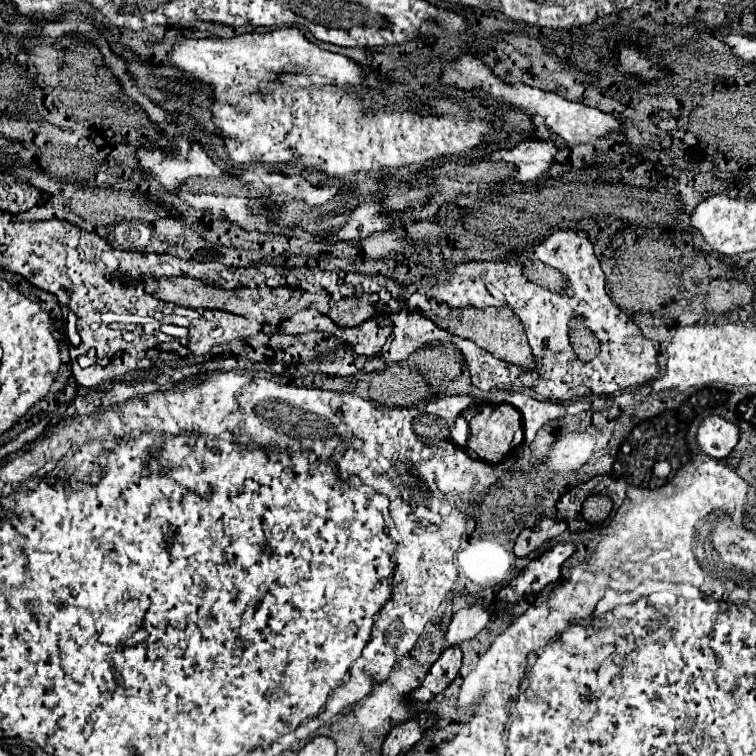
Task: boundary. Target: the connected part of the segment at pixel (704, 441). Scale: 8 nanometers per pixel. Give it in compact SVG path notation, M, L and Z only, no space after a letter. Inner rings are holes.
M708 416L702 420L698 428L698 444L700 448L716 458L726 458L738 442L738 426L724 420L722 416Z

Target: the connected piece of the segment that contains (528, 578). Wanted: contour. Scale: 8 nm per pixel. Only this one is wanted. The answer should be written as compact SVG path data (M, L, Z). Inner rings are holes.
M556 544L544 554L534 558L506 588L500 590L498 598L506 602L520 602L534 592L540 592L550 582L560 578L562 564L576 552L574 544Z

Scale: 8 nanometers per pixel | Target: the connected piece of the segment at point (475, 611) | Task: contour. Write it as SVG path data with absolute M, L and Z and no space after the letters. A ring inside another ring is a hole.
M476 600L472 606L462 608L454 614L446 632L446 642L454 646L474 638L488 624L488 620L490 620L488 608L480 600Z

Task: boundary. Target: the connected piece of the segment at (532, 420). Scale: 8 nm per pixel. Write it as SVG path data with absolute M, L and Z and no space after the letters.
M510 392L508 402L516 406L522 416L522 430L524 430L524 444L534 440L534 434L548 422L562 418L566 414L566 406L550 400L534 400L524 392Z

